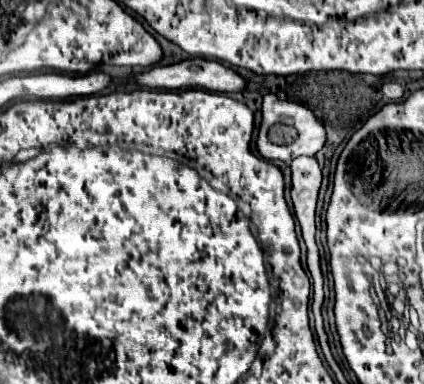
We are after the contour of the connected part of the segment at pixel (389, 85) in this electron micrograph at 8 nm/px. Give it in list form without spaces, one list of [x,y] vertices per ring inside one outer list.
[[[386,82],[382,86],[382,92],[384,92],[384,96],[388,100],[400,100],[404,96],[404,88],[400,84],[396,84],[396,82]]]

